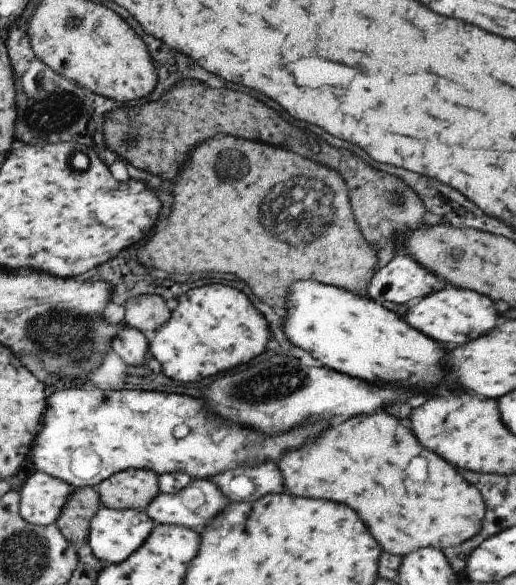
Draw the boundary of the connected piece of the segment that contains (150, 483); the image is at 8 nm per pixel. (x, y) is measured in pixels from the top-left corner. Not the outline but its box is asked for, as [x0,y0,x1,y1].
[94,469,159,511]

